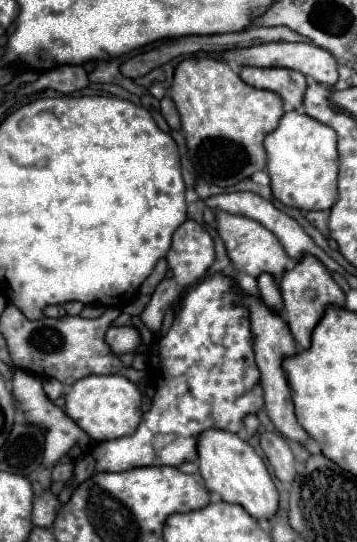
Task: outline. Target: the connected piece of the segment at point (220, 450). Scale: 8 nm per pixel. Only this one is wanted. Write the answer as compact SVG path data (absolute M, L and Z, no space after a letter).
M205 430L199 436L199 472L209 492L217 492L225 502L241 504L253 518L271 520L279 508L279 494L261 456L237 434L225 430Z

